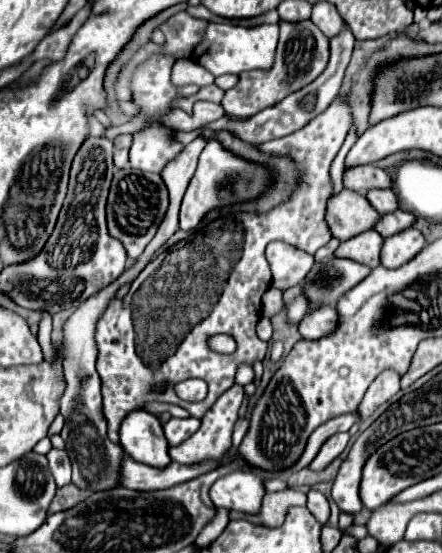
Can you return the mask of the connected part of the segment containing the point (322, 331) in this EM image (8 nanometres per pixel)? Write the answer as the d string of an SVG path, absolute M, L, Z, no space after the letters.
M317 306L303 316L303 320L297 324L297 330L305 340L317 340L317 338L333 332L335 324L337 324L335 308L333 306Z

